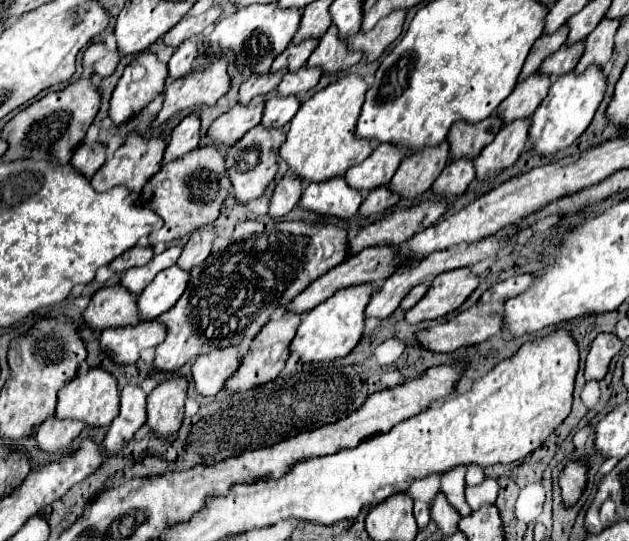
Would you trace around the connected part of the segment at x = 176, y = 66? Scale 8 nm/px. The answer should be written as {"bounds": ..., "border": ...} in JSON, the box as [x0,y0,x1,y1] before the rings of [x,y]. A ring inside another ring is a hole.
{"bounds":[168,39,198,81],"border":[[[186,39],[178,45],[178,49],[174,51],[172,59],[168,61],[168,71],[170,71],[170,77],[168,81],[176,79],[176,77],[184,77],[192,71],[192,61],[196,59],[198,55],[198,47],[192,39]]]}

